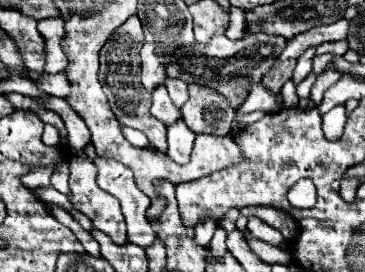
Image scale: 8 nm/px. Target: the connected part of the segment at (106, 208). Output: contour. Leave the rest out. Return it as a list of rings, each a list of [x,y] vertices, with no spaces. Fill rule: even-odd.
[[[73,152],[71,154],[71,178],[69,178],[69,188],[71,188],[71,196],[69,200],[73,202],[75,210],[87,214],[93,222],[93,226],[105,234],[111,236],[113,242],[117,244],[125,244],[127,242],[127,234],[125,234],[125,220],[121,214],[121,206],[119,200],[107,192],[103,192],[97,184],[95,184],[95,164],[91,160],[87,160],[87,156],[83,156],[83,152]]]

